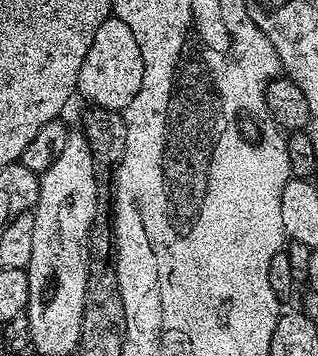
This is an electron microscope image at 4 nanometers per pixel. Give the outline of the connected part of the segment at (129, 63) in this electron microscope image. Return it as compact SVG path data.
M115 17L105 18L99 26L91 46L83 60L77 81L78 95L80 94L89 104L102 110L124 111L131 100L141 93L143 84L143 56L135 34L123 20Z

